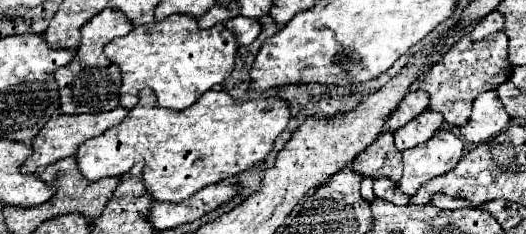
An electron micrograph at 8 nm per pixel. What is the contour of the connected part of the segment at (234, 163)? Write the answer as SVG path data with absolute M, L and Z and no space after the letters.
M143 88L137 106L129 110L121 124L81 144L77 164L81 174L95 182L105 176L121 176L133 164L145 162L147 194L157 202L183 202L197 190L261 162L273 150L273 142L285 130L289 118L289 104L283 98L243 102L231 98L225 90L209 90L193 106L177 112L161 108L155 102L155 92Z

